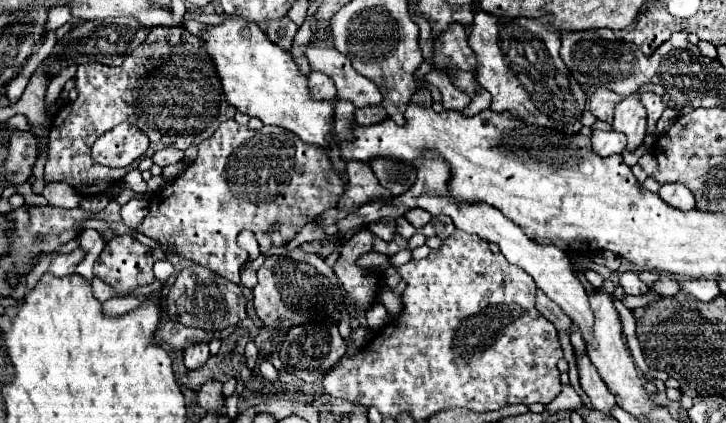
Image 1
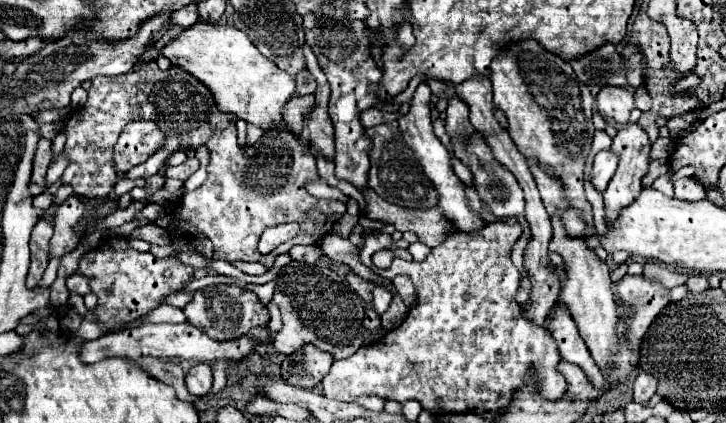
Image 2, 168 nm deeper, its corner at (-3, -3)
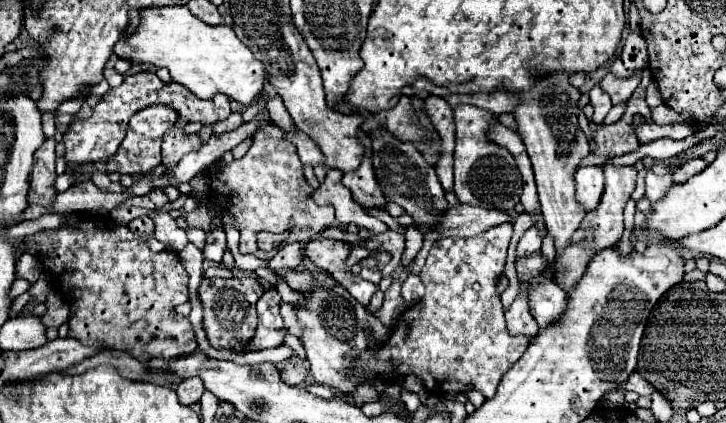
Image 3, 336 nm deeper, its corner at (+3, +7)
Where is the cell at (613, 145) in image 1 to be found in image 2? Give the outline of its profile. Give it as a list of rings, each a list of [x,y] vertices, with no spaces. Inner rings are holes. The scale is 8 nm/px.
[[[606,148],[606,150],[600,150],[594,158],[594,168],[592,168],[592,184],[604,192],[604,188],[608,186],[612,174],[616,172],[616,166],[618,166],[618,160],[620,156],[612,150],[612,148]]]

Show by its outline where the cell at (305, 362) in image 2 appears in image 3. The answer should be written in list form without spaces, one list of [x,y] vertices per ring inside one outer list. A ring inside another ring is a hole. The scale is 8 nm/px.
[[[290,358],[290,360],[284,360],[280,364],[280,376],[282,376],[282,382],[288,384],[288,386],[298,386],[304,382],[306,378],[306,368],[304,368],[304,362],[300,358]]]

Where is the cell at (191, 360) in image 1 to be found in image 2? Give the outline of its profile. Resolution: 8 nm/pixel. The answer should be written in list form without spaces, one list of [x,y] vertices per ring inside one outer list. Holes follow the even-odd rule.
[[[196,364],[190,368],[186,374],[186,386],[190,394],[194,396],[204,396],[208,390],[212,390],[212,370],[208,364]]]

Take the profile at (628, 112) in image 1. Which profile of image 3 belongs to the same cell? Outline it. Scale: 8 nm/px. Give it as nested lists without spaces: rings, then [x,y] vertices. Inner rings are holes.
[[[608,164],[604,168],[604,176],[606,176],[606,188],[600,200],[600,206],[594,212],[588,212],[582,220],[582,228],[578,228],[578,232],[574,232],[574,240],[582,240],[582,236],[586,236],[586,232],[590,232],[590,238],[594,240],[594,248],[602,250],[602,248],[610,248],[614,244],[618,244],[618,240],[624,234],[624,206],[630,200],[632,192],[634,192],[634,184],[636,184],[636,170],[634,166],[630,168],[616,168],[612,164]]]

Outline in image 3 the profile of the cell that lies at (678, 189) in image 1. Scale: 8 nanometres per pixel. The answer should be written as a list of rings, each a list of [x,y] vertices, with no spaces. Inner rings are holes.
[[[696,158],[696,160],[690,160],[690,162],[686,162],[686,164],[682,164],[674,174],[672,174],[672,182],[676,182],[676,184],[682,184],[682,182],[686,182],[688,178],[692,178],[692,176],[696,176],[696,174],[700,174],[704,168],[706,168],[708,164],[706,164],[706,160],[702,160],[702,158]]]

